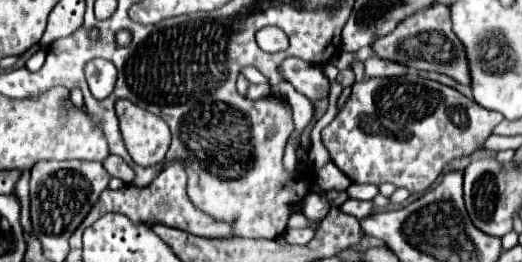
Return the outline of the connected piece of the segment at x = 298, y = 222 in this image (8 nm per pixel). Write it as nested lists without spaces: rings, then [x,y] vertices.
[[[294,213],[292,219],[288,221],[288,227],[294,227],[294,229],[306,229],[306,227],[312,227],[312,231],[316,231],[320,225],[320,221],[310,221],[308,217],[304,217],[302,213]]]

